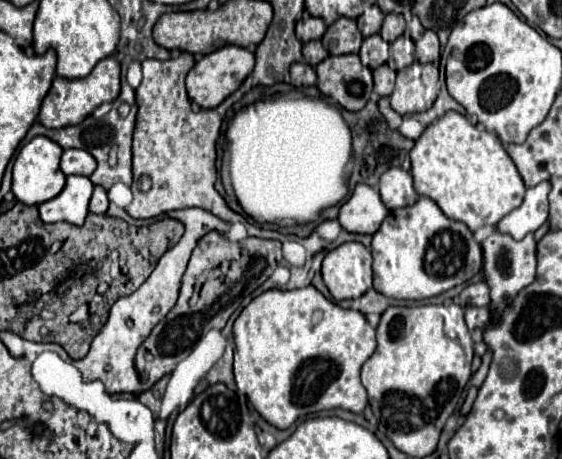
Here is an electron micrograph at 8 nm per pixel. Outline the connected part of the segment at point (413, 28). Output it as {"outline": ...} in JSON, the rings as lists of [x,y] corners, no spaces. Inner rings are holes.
{"outline":[[[413,16],[412,19],[407,22],[406,31],[407,35],[409,35],[413,41],[417,41],[425,29],[423,29],[423,25],[421,25],[419,18],[417,16]]]}

